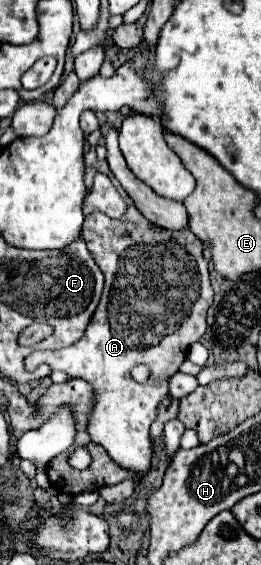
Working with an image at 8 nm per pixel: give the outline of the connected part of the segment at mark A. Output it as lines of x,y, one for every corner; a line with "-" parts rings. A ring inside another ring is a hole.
127,200
127,216
113,220
103,212
89,214
83,224
83,240
105,276
105,288
101,302
91,316
91,322
83,334
83,340
55,352
35,352
25,360
27,370
35,370
41,362
49,364
51,370
63,370
73,378
83,378
93,384
97,402
89,420
89,436
93,444
103,446
109,456
135,472
147,474
151,462
151,424
159,400
167,396
167,380
179,370
181,362
187,358
191,344
199,342
207,328
207,310
213,304
215,292
209,284
209,262
203,258
201,242
189,228
167,230
151,224
133,204
-
137,364
149,366
149,380
137,384
129,370

